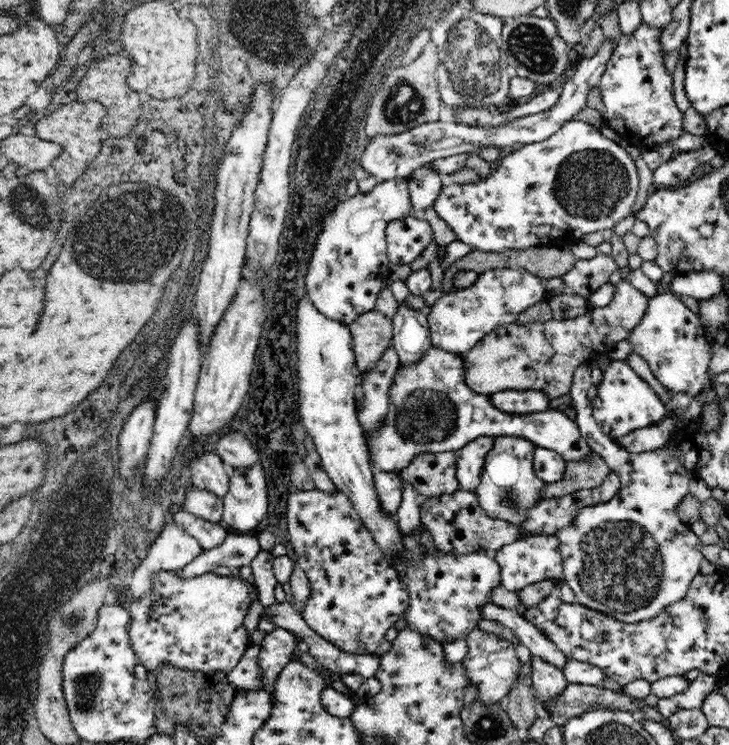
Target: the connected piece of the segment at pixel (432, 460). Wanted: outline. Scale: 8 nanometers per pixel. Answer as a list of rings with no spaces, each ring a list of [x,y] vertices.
[[[457,452],[421,453],[410,462],[408,468],[400,472],[402,478],[412,483],[414,488],[426,498],[458,491]]]

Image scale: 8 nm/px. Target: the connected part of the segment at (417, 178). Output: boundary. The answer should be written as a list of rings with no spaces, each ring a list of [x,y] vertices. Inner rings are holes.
[[[428,163],[417,168],[407,177],[410,201],[412,201],[413,216],[423,218],[425,208],[433,206],[443,187],[438,171],[434,171]]]

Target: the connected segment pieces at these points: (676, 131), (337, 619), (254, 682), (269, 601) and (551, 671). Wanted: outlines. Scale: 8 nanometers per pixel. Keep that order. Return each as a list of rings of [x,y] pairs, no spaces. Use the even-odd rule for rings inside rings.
[[[640,24],[632,34],[623,34],[612,57],[608,59],[606,70],[600,78],[598,87],[604,103],[603,120],[606,126],[618,133],[618,140],[624,144],[634,145],[641,151],[657,149],[662,142],[674,142],[682,135],[683,112],[677,107],[673,95],[673,75],[664,67],[664,53],[660,49],[662,30]]]
[[[316,488],[290,493],[284,510],[288,536],[298,556],[296,564],[306,573],[310,581],[310,594],[302,616],[308,626],[322,638],[350,654],[374,653],[384,640],[384,635],[409,609],[410,595],[400,580],[396,569],[388,564],[384,553],[376,545],[373,535],[366,529],[359,512],[342,492],[324,492]]]
[[[250,644],[240,662],[228,672],[227,681],[240,690],[260,691],[264,673],[260,667],[260,645]]]
[[[261,551],[250,564],[253,570],[252,582],[257,587],[258,599],[265,608],[275,603],[274,587],[279,583],[273,571],[273,558],[272,552]]]
[[[531,656],[530,663],[532,663],[530,691],[537,698],[540,707],[542,702],[558,698],[564,692],[569,682],[566,681],[564,673],[558,667],[546,663],[546,660],[543,660],[543,658]]]

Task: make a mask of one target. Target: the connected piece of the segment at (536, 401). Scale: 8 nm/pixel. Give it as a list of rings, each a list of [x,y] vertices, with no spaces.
[[[504,390],[490,395],[492,405],[506,414],[520,415],[550,410],[552,400],[536,390]]]

